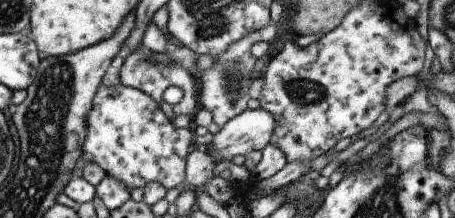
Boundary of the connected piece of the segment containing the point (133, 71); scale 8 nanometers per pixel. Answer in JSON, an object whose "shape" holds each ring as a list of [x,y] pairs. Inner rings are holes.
{"shape":[[[140,46],[123,58],[123,63],[118,71],[120,84],[142,91],[152,98],[152,100],[155,100],[157,104],[162,100],[162,92],[164,92],[168,86],[176,86],[176,88],[182,92],[182,97],[178,103],[173,104],[174,114],[191,114],[188,116],[192,118],[196,110],[199,109],[196,88],[194,88],[192,77],[186,69],[182,69],[177,65],[171,67],[169,65],[150,66],[150,64],[146,62],[146,57],[150,53],[151,52]]]}

